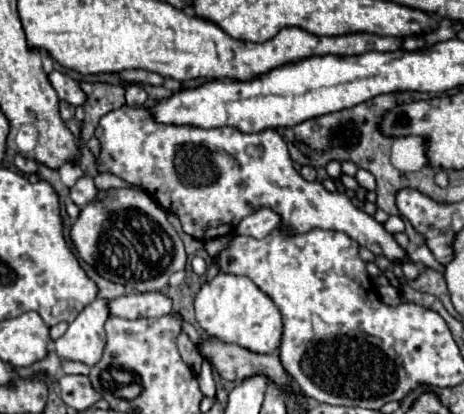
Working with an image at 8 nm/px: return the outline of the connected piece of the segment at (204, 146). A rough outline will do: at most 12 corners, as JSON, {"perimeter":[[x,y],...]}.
{"perimeter":[[100,118],[100,172],[200,242],[268,206],[292,232],[406,252],[342,192],[304,180],[272,128]]}

